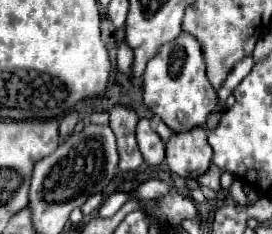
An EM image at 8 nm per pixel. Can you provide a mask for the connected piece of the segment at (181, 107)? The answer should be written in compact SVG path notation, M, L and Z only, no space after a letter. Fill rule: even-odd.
M180 33L178 39L174 39L170 45L164 45L160 49L160 55L156 55L156 59L150 59L142 81L144 103L172 129L172 133L190 131L194 127L206 127L208 115L220 111L218 95L206 79L206 67L200 45L196 45L192 35Z

